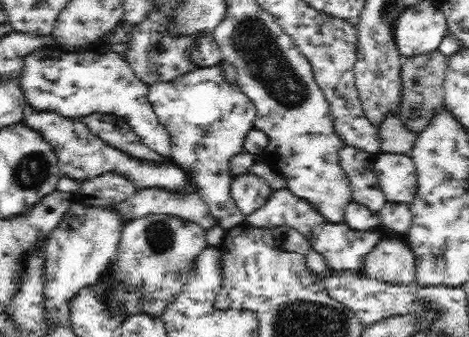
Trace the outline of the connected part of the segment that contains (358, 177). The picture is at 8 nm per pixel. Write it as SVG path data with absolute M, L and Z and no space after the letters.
M346 146L338 151L340 167L352 187L352 200L378 213L388 203L374 173L377 155Z

